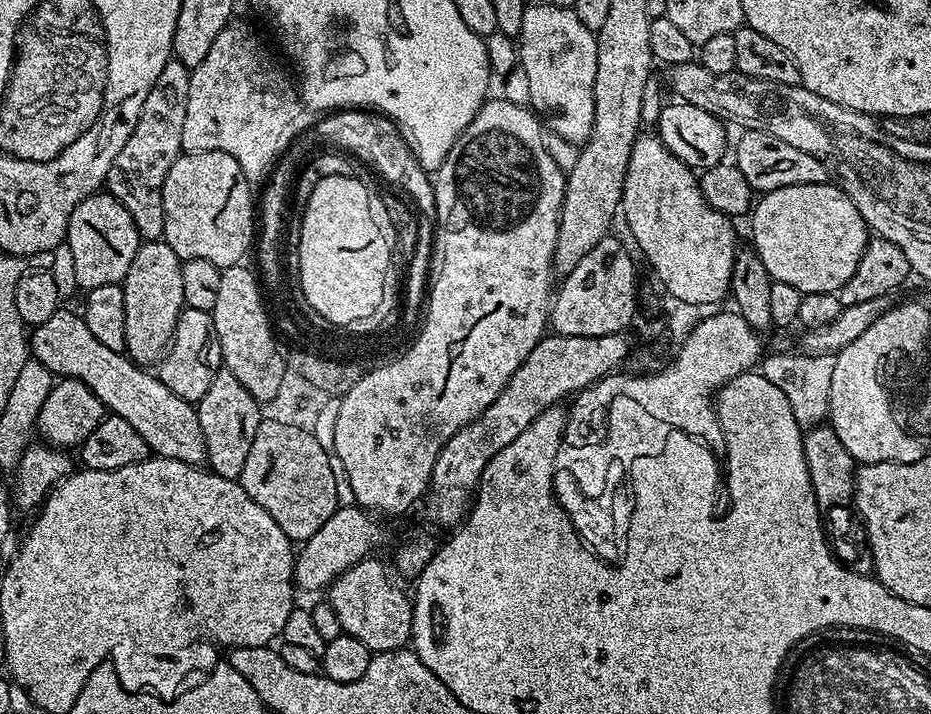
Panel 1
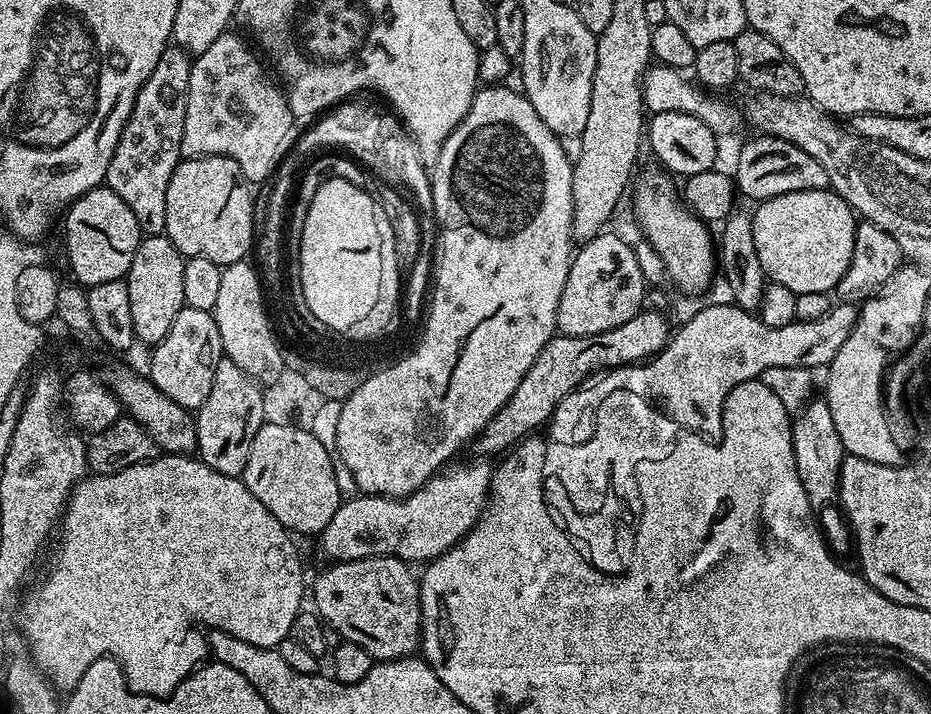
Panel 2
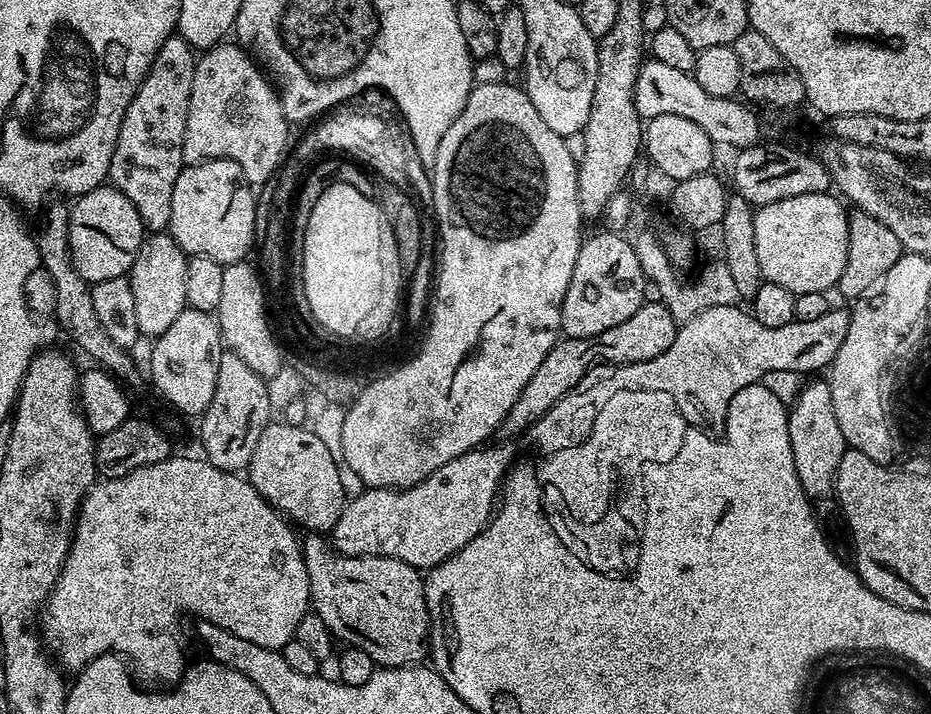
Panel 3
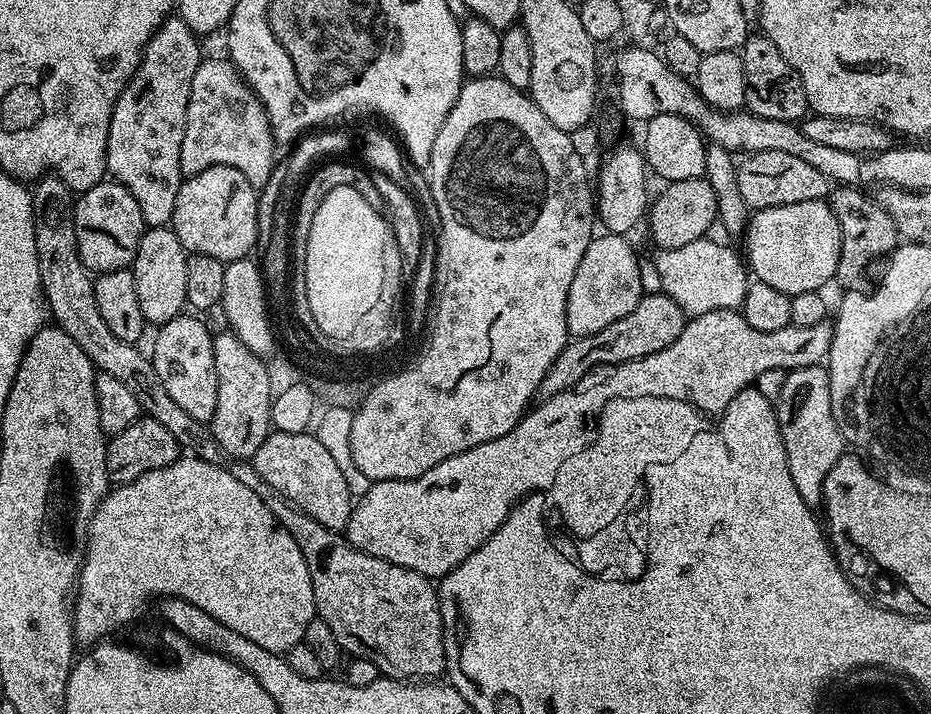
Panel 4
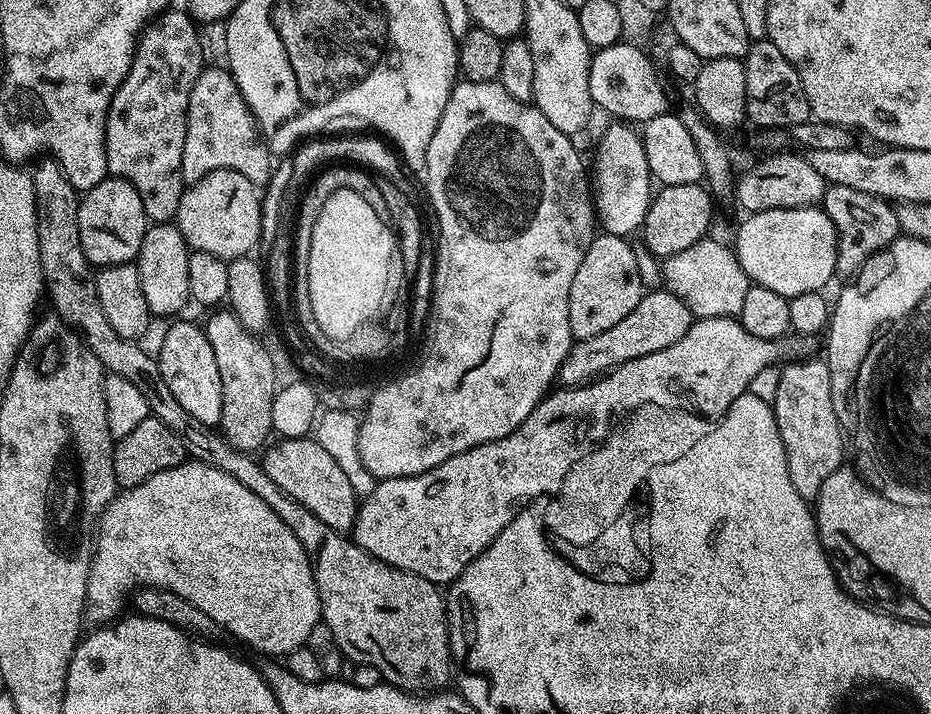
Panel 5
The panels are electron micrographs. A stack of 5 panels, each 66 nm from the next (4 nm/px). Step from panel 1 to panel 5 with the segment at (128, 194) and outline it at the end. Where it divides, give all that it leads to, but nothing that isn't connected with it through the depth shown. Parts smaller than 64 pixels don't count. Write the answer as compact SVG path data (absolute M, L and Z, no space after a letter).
M165 10L144 25L136 41L136 52L132 56L130 70L108 107L104 127L108 176L130 182L130 186L138 190L138 198L142 198L142 210L146 210L152 224L175 221L178 214L178 206L186 187L182 178L182 150L186 142L190 90L194 90L194 82L206 67L200 32L196 29L197 21L187 11L172 11Z

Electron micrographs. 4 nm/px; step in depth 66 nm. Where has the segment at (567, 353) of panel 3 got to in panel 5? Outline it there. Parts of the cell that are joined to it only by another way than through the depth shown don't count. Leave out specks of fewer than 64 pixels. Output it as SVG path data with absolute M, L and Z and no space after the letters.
M667 290L660 292L645 291L642 302L622 318L610 330L598 334L594 338L575 341L568 356L560 367L559 383L564 386L579 386L589 383L609 372L620 368L634 358L646 358L646 354L658 354L658 350L666 350L666 346L674 346L686 330L690 330L694 319L693 312L682 300Z

